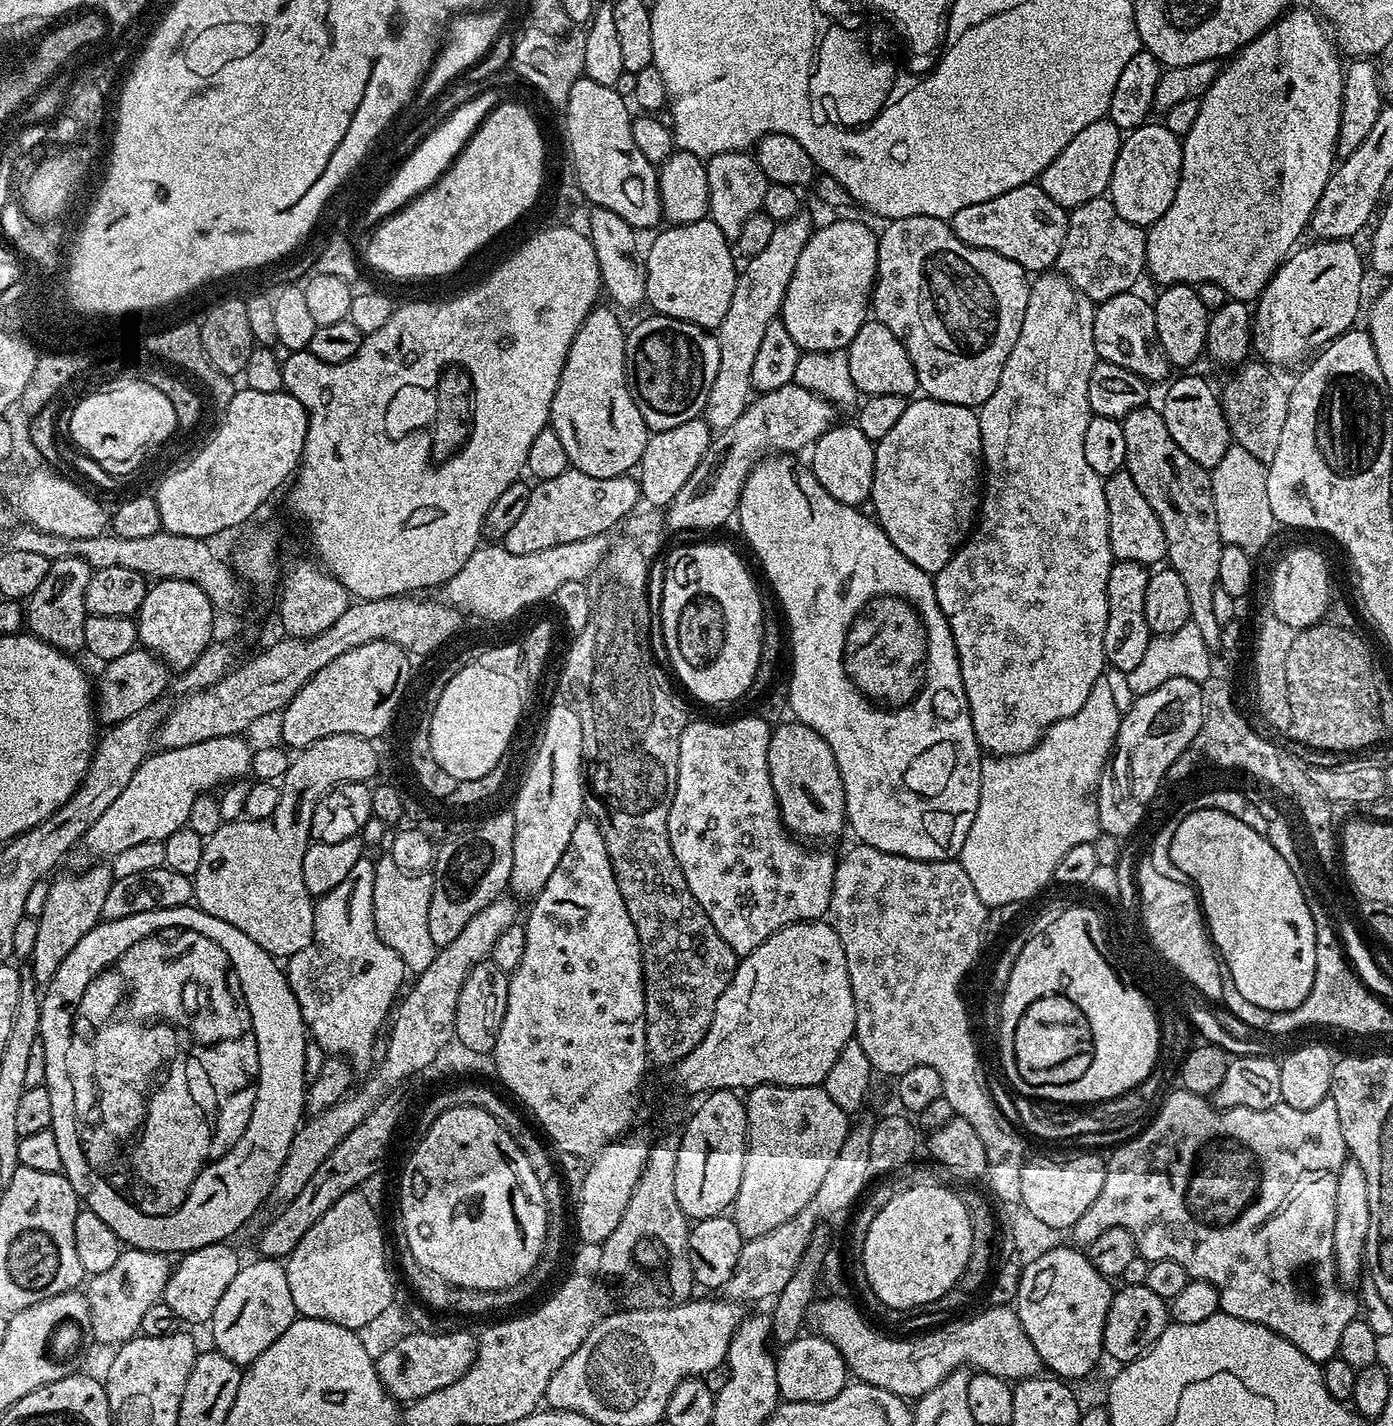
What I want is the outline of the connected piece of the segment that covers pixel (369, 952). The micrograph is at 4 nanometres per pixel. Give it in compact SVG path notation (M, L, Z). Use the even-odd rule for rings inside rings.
M361 858L350 870L350 874L346 874L346 878L342 878L342 882L338 882L338 886L334 886L334 890L330 890L325 896L319 897L315 901L314 907L316 913L314 914L314 934L310 946L306 946L298 954L294 954L286 964L286 975L288 977L288 985L294 994L294 998L300 1007L300 1013L304 1019L304 1027L316 1039L316 1044L320 1048L325 1048L328 1054L336 1058L343 1058L345 1061L353 1062L352 1060L364 1060L372 1052L372 1043L376 1040L376 1031L385 1024L389 1019L390 1013L393 1011L394 1005L398 1000L398 993L401 991L400 983L404 980L406 975L406 967L394 950L387 948L379 937L376 936L375 915L372 913L372 898L374 896L374 878L375 878L375 863L368 858Z

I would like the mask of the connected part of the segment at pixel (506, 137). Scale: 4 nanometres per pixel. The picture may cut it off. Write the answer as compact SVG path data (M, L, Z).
M499 103L488 116L484 117L476 132L464 144L464 148L457 154L456 159L448 169L440 176L439 180L415 199L391 216L381 220L375 225L376 233L372 236L372 241L368 244L368 260L380 272L385 272L388 276L397 276L400 280L424 280L427 276L448 276L451 272L456 272L479 248L484 248L499 232L504 232L536 199L540 196L540 187L544 184L544 136L540 133L540 124L532 117L532 112L528 108L523 108L520 104Z

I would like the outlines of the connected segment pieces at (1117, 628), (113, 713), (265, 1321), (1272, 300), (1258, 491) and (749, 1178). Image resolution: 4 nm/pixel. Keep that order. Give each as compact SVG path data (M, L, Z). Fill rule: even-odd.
M1116 560L1110 570L1110 578L1106 578L1106 602L1108 614L1106 616L1106 634L1104 635L1104 659L1113 668L1130 672L1134 670L1146 652L1147 646L1154 637L1150 626L1146 622L1146 582L1150 572L1145 565L1129 560Z
M143 646L133 648L130 654L122 654L122 658L107 661L103 668L100 681L94 684L94 712L104 726L117 724L157 703L168 688L169 669Z
M256 1258L253 1264L245 1263L238 1274L234 1274L234 1282L226 1286L226 1294L222 1294L218 1306L214 1310L210 1321L212 1328L212 1340L215 1351L230 1358L235 1364L247 1366L280 1335L281 1326L292 1323L294 1309L292 1307L292 1295L288 1290L288 1283L284 1277L284 1269L281 1261L276 1258Z
M1351 239L1312 242L1309 248L1297 247L1277 268L1254 304L1252 335L1261 361L1277 366L1296 360L1311 348L1323 349L1357 323L1366 260L1352 244Z
M1232 444L1210 475L1221 541L1236 545L1249 554L1256 554L1267 544L1272 528L1276 526L1267 497L1267 467L1244 448Z
M760 1084L757 1088L751 1089L747 1093L746 1107L748 1109L748 1139L744 1149L742 1186L738 1186L736 1200L732 1203L730 1209L730 1215L736 1221L738 1230L745 1241L767 1234L768 1231L774 1230L775 1227L782 1226L788 1219L794 1218L798 1211L802 1211L803 1207L817 1194L834 1156L838 1154L838 1150L842 1149L842 1144L846 1140L850 1129L850 1123L848 1123L848 1120L850 1120L849 1113L842 1111L838 1106L834 1106L834 1102L830 1102L830 1094L826 1094L823 1087L820 1086L815 1088L781 1088L779 1084Z

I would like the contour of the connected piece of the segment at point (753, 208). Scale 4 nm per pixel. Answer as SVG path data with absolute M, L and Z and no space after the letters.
M747 151L719 152L706 160L706 178L708 179L708 216L728 235L729 241L736 242L739 232L750 217L764 207L769 182L762 174L755 155Z

